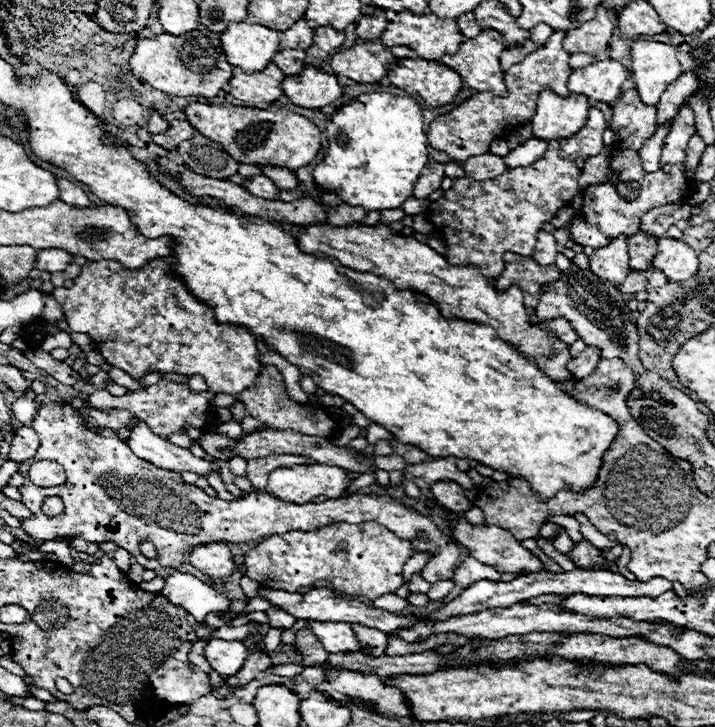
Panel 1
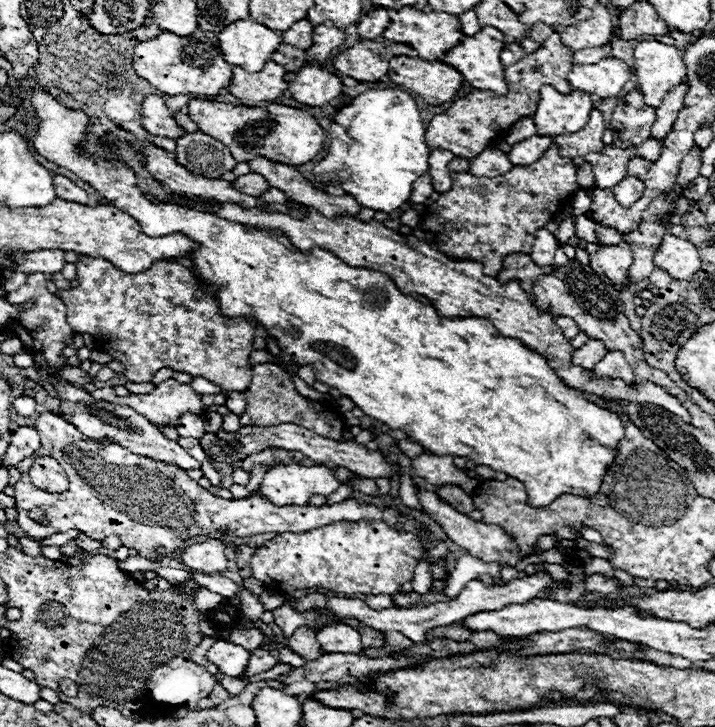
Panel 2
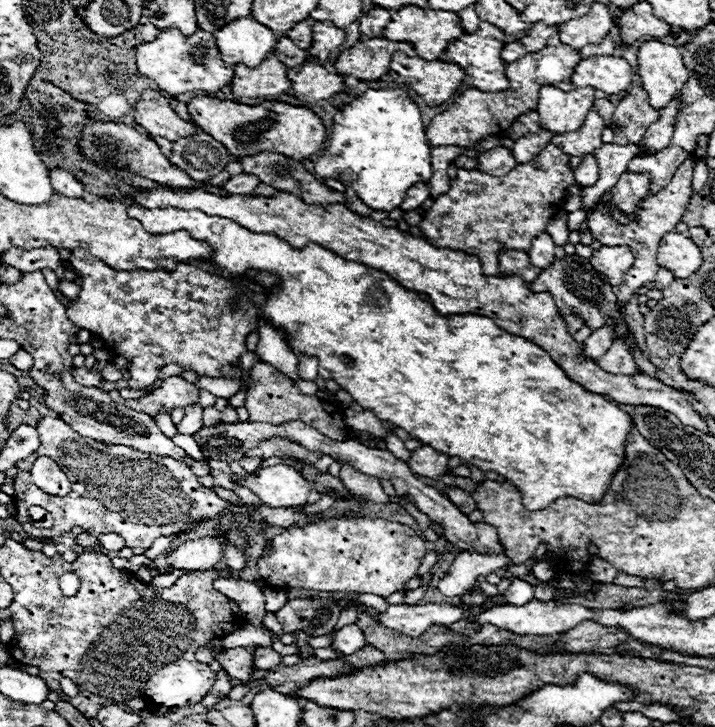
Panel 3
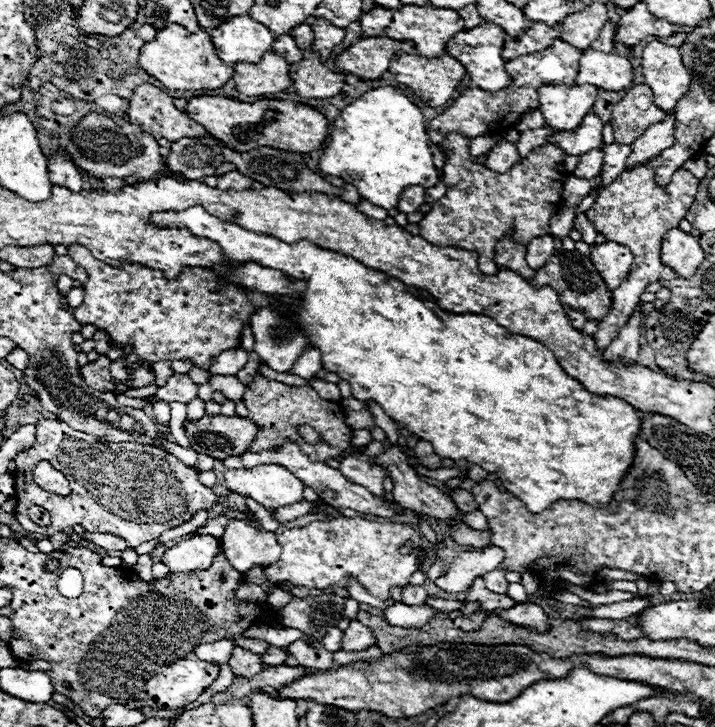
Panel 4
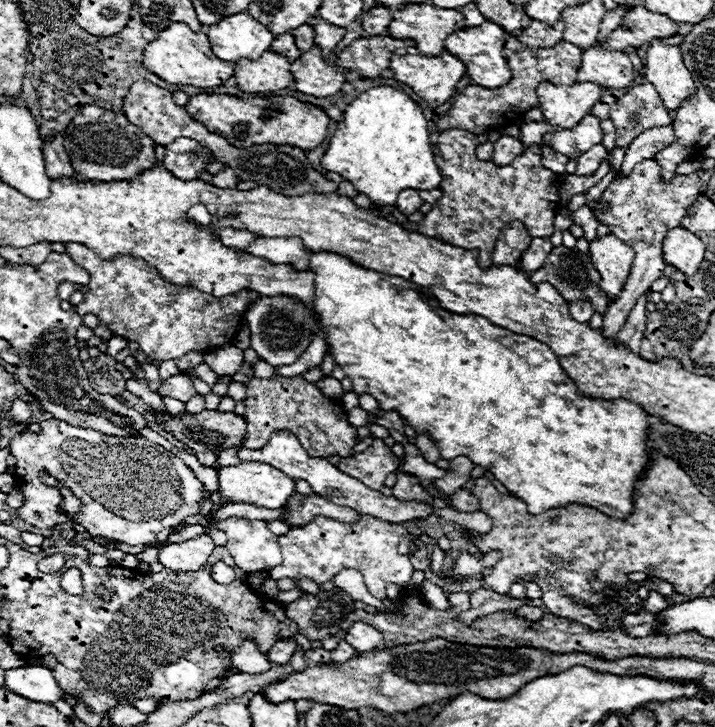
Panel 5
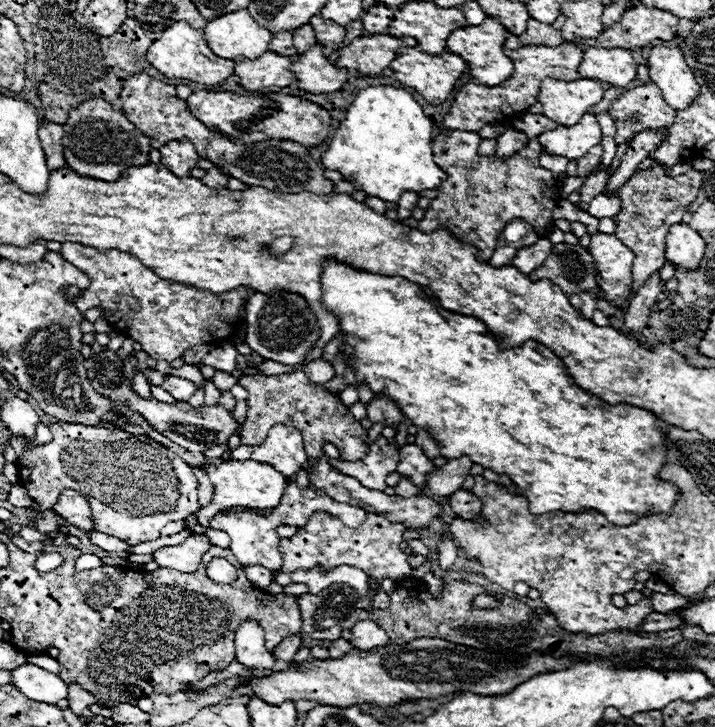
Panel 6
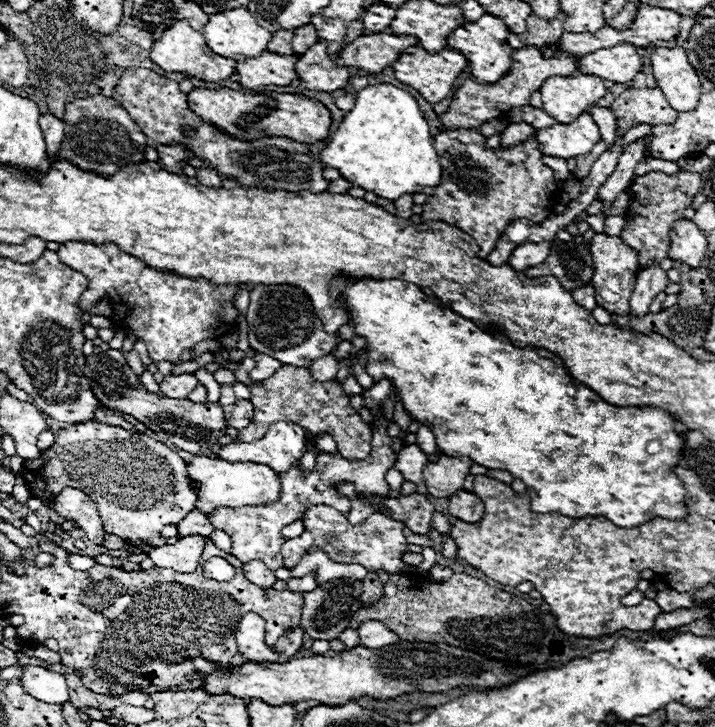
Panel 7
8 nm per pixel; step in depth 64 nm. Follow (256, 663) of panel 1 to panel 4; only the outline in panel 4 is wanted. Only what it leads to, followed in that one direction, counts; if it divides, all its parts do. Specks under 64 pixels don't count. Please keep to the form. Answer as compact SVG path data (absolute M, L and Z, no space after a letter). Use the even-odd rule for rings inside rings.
M270 646L268 652L262 654L262 660L264 660L264 666L278 666L278 664L284 664L286 658L288 658L288 648L278 648L278 646Z

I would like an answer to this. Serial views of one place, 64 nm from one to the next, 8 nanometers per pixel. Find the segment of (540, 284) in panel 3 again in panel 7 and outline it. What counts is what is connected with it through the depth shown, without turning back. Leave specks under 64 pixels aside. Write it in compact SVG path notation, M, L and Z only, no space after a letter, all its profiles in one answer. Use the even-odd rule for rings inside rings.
M552 242L550 254L542 264L526 270L528 276L556 276L566 290L588 284L594 274L592 254L586 246L574 242Z

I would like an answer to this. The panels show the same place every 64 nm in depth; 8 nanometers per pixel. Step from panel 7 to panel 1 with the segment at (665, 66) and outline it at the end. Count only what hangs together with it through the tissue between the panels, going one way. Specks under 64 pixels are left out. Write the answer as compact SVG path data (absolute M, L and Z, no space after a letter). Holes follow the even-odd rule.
M636 40L630 48L632 76L644 104L656 106L662 92L684 72L678 50L672 44Z

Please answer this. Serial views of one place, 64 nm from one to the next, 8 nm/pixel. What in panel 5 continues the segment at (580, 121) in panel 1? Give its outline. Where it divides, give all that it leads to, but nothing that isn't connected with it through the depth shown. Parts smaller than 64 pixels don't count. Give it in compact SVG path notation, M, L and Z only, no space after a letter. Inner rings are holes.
M542 82L538 86L538 100L544 118L552 126L574 128L590 108L600 100L602 88L594 82L576 82L572 86Z

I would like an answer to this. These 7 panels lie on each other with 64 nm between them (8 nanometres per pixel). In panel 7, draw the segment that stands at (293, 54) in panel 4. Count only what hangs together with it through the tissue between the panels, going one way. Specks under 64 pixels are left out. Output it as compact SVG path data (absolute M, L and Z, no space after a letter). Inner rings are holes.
M274 32L266 50L276 52L276 54L294 54L294 50L290 46L292 36L294 36L294 32Z

